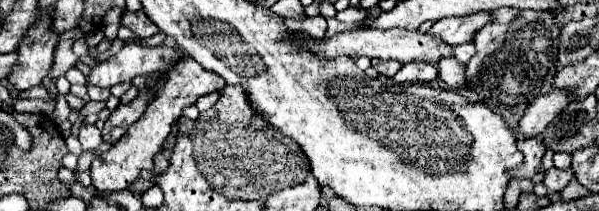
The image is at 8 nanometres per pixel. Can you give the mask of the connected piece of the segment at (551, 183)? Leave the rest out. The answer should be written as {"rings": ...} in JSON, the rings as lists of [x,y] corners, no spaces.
{"rings":[[[552,167],[550,171],[546,171],[546,177],[544,177],[544,185],[548,187],[550,193],[560,193],[570,181],[572,181],[574,173],[572,169],[564,169],[564,171],[558,171],[556,167]]]}

